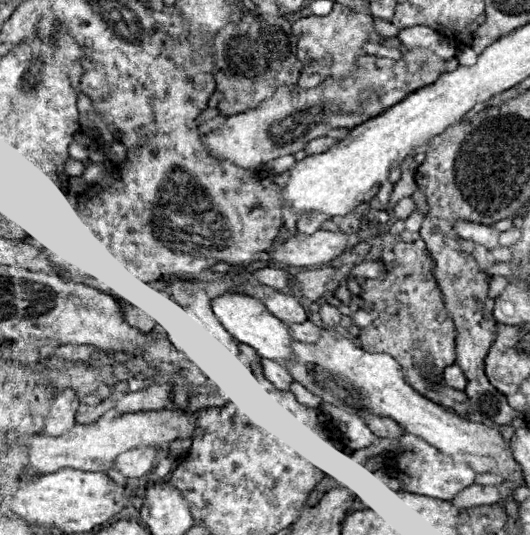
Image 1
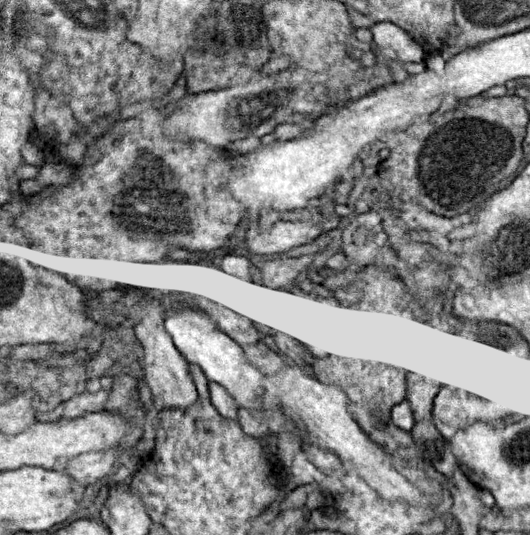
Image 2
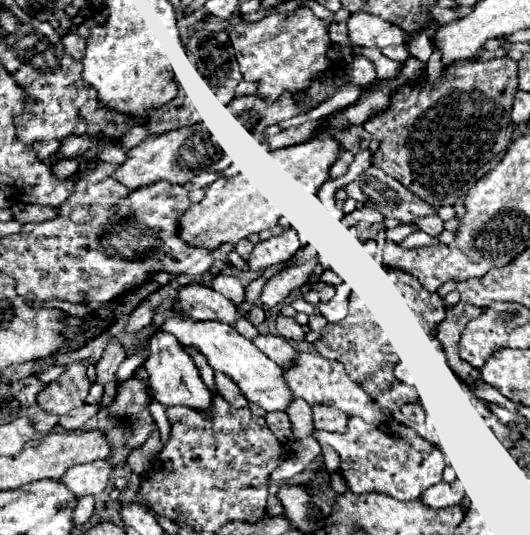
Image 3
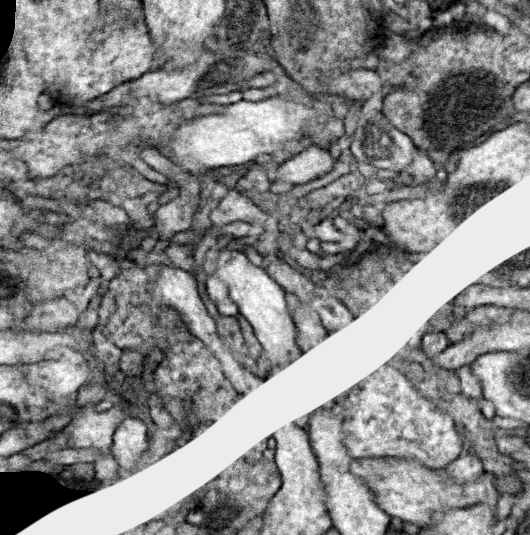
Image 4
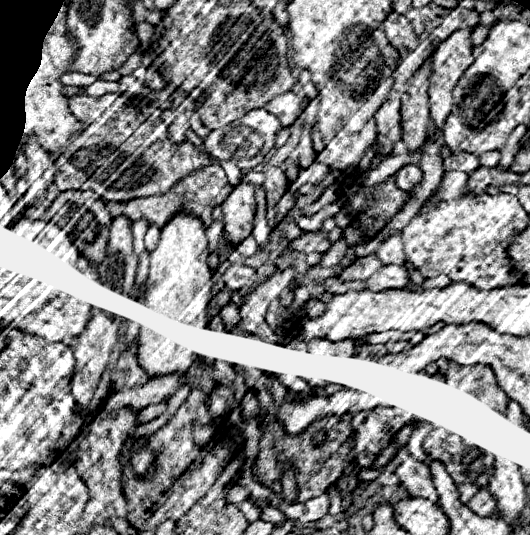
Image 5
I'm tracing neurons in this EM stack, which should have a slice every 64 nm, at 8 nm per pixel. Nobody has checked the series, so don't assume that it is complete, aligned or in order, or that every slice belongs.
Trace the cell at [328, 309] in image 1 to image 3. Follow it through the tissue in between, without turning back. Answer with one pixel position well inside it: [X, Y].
[287, 326]

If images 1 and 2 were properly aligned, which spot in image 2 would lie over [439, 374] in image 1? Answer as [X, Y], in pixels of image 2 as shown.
[387, 412]

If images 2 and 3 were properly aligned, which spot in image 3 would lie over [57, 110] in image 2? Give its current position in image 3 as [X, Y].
[20, 155]

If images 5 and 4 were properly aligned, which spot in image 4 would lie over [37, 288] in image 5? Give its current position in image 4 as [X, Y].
[195, 13]

